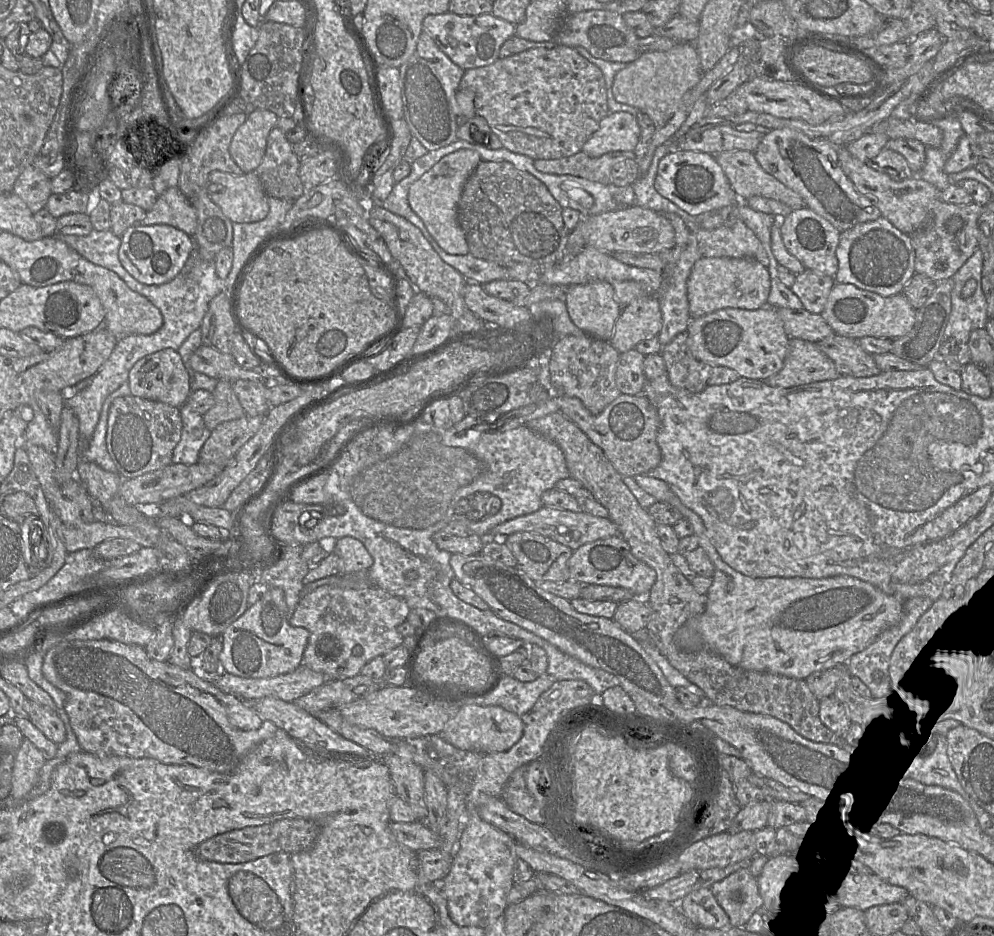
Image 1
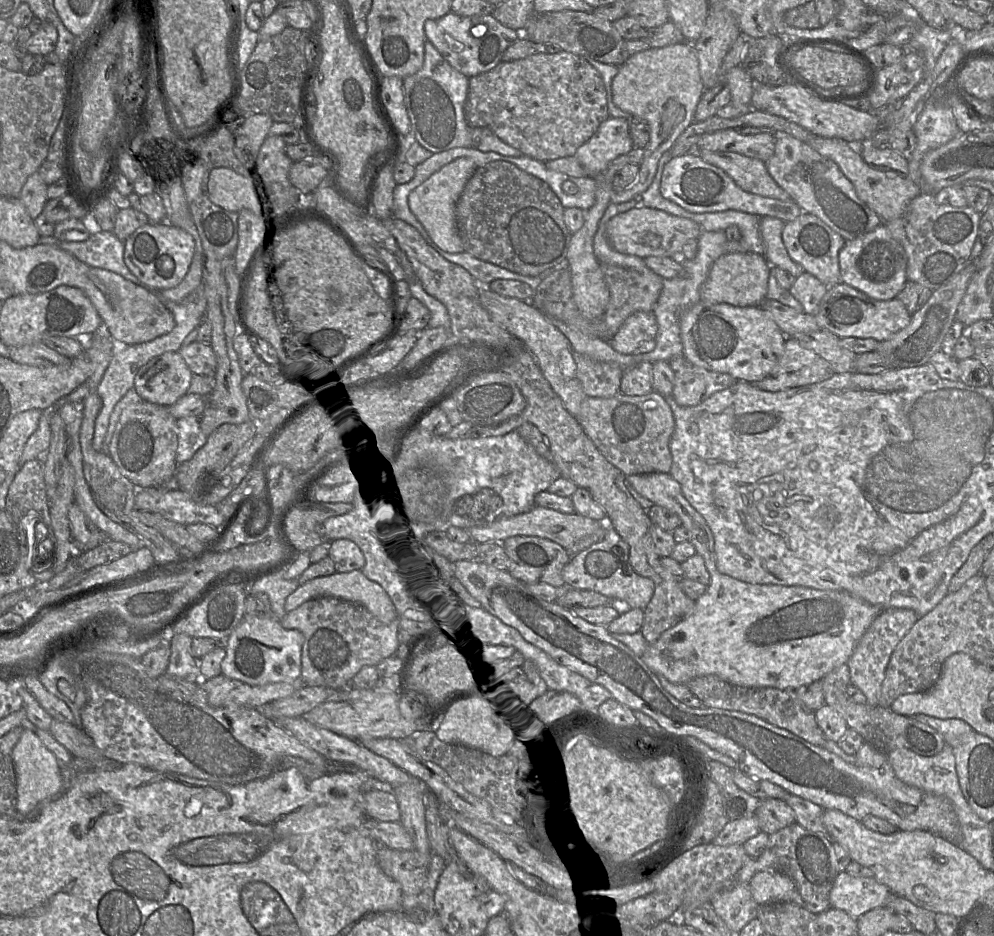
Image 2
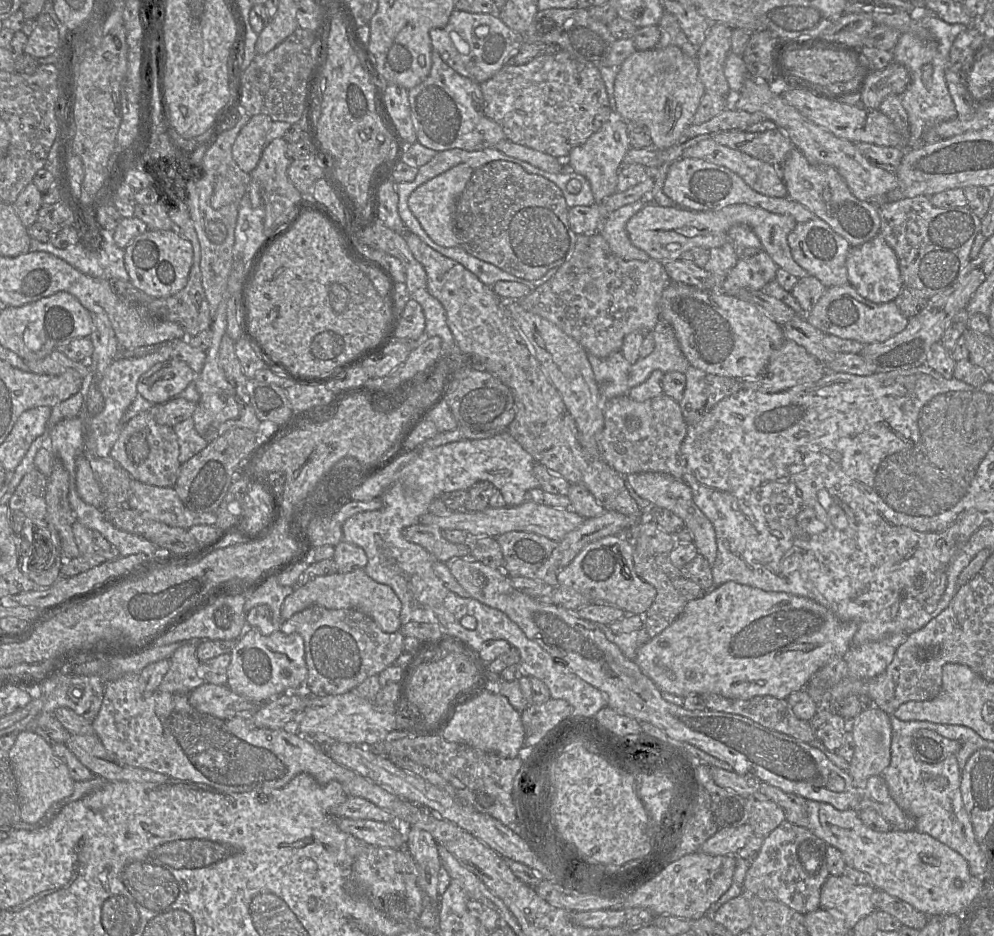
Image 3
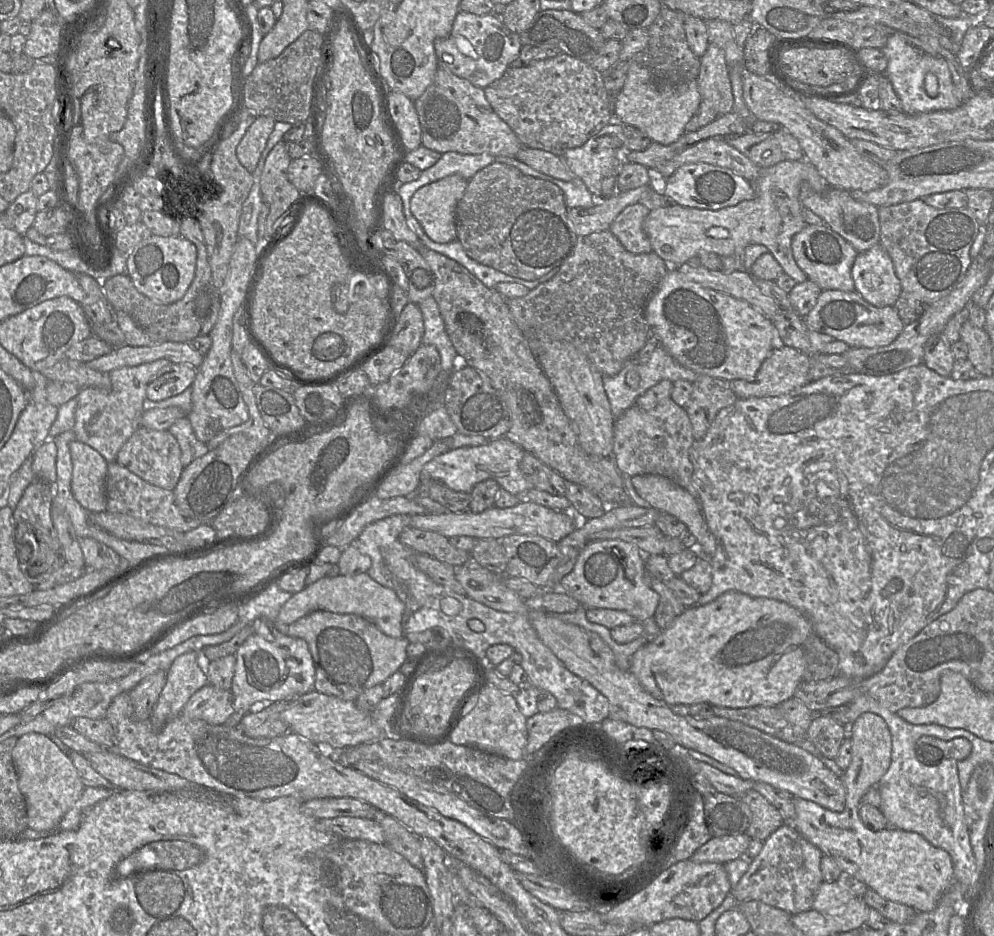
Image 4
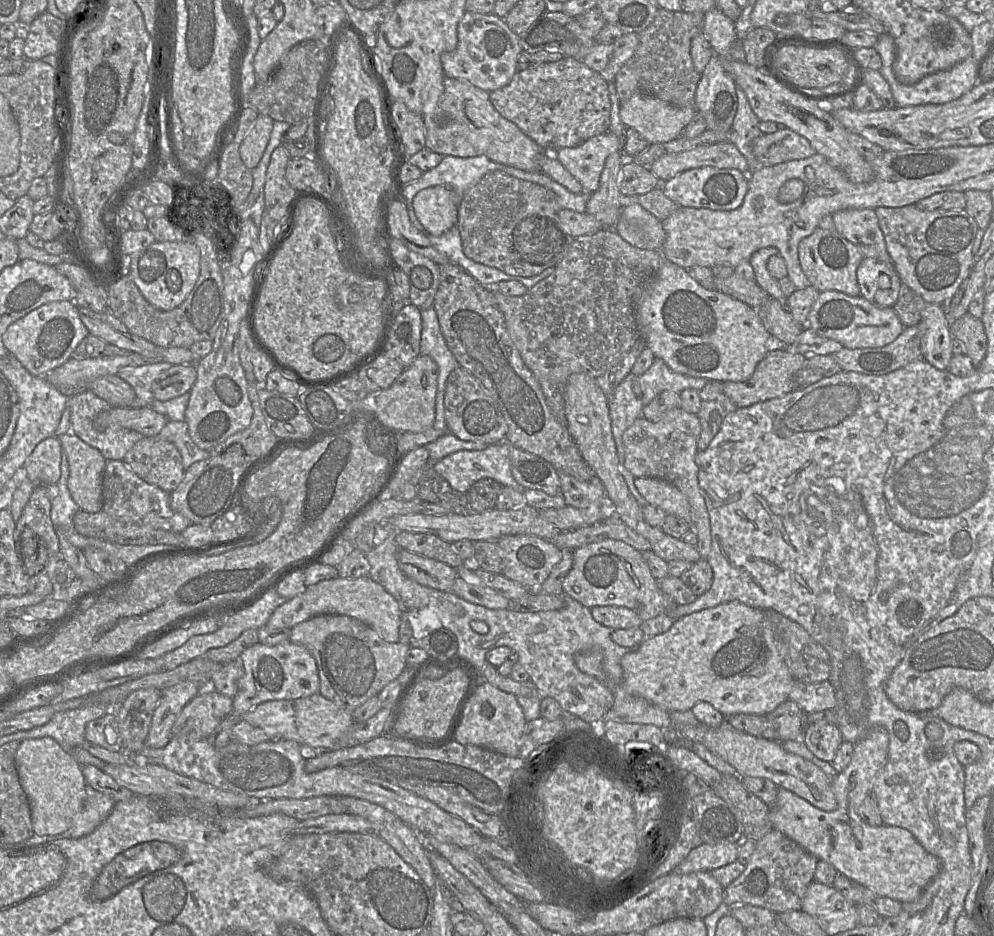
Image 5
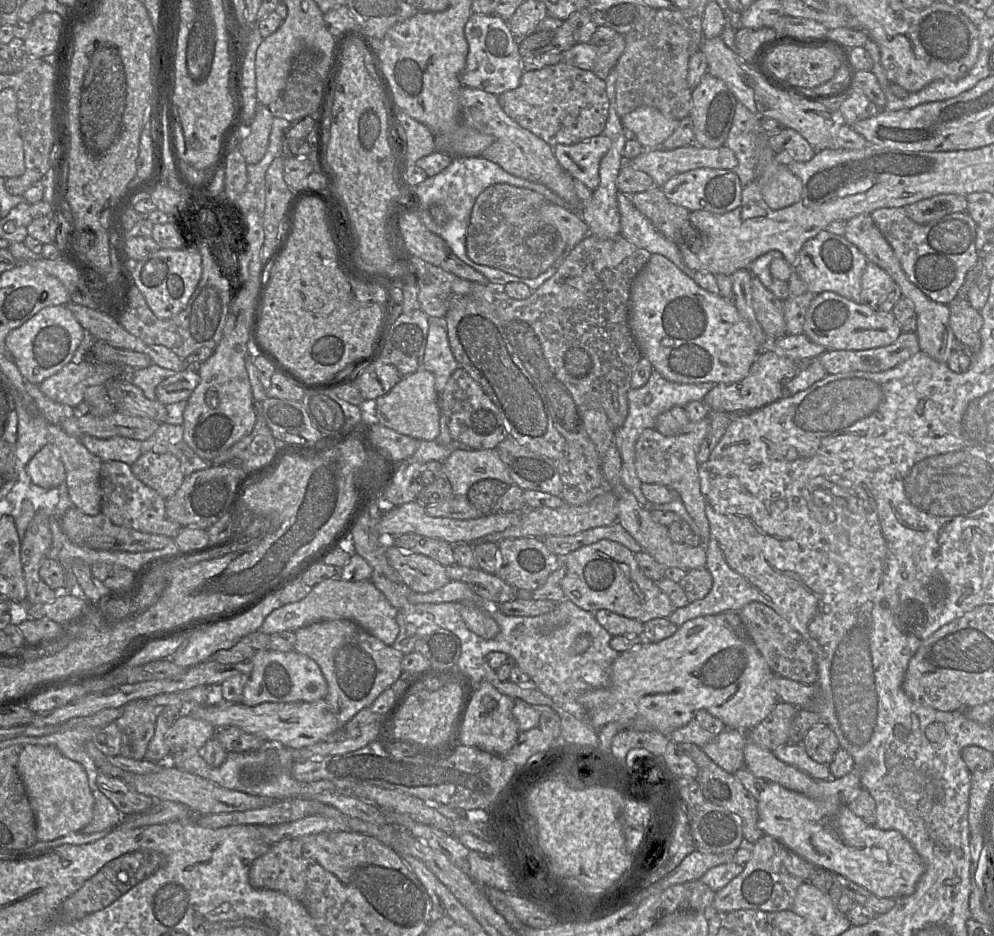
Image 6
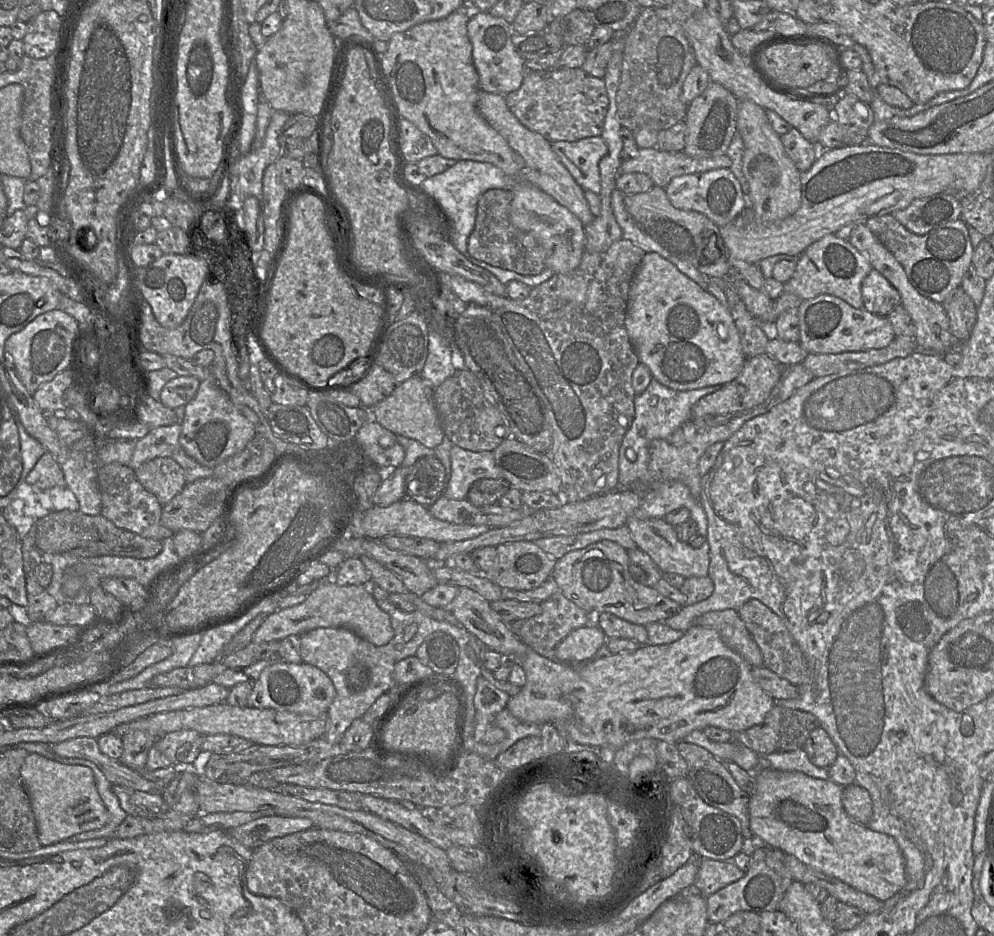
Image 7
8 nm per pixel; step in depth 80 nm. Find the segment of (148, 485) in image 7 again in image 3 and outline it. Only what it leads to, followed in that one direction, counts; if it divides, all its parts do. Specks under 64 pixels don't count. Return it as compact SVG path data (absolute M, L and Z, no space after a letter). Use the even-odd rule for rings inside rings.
M148 410L138 413L122 426L110 456L135 480L159 487L174 487L181 466L179 453L173 427L157 424Z

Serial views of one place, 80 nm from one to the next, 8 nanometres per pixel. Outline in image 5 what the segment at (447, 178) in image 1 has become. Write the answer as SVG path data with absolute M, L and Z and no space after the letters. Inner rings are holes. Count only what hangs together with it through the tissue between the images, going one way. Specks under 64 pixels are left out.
M437 185L419 191L413 199L413 209L429 234L441 236L457 225L459 203L457 193Z

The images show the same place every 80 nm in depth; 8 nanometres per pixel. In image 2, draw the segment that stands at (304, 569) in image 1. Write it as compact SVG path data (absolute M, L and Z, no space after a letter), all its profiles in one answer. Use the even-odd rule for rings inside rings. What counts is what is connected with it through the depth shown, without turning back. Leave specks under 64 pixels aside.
M282 572L266 576L248 587L249 594L265 593L268 595L273 616L282 620L287 614L285 602L289 595L300 586L298 579L287 580Z

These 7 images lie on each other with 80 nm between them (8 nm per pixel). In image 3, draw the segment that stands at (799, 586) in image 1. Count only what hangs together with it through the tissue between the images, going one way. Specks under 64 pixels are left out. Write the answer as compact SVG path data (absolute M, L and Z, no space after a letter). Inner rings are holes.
M643 472L627 475L627 480L634 491L651 503L651 507L665 508L680 517L693 535L699 554L703 555L709 564L713 564L717 555L716 535L712 523L694 503L691 488L682 480L662 472ZM729 581L711 591L705 592L701 597L687 602L682 613L672 624L638 649L635 662L661 692L667 692L683 698L690 694L702 695L712 693L730 699L745 700L756 696L772 696L778 699L786 699L791 693L803 689L811 676L822 666L837 657L843 657L849 649L857 629L858 624L856 622L840 620L830 609L810 598L785 592L764 591L759 588Z

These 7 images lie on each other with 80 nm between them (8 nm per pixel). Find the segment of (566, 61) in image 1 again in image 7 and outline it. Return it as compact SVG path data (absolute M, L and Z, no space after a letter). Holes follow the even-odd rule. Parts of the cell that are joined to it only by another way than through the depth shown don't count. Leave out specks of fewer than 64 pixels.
M554 67L544 71L527 71L520 88L504 96L507 106L521 124L541 134L550 143L601 136L609 107L604 80L590 75L581 68Z

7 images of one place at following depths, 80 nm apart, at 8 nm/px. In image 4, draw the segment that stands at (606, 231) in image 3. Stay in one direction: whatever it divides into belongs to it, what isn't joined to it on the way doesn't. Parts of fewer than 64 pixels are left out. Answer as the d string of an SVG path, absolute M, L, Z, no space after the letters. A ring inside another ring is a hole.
M641 203L626 207L613 221L609 231L623 247L633 254L652 251L650 240L643 229L643 223L650 210Z

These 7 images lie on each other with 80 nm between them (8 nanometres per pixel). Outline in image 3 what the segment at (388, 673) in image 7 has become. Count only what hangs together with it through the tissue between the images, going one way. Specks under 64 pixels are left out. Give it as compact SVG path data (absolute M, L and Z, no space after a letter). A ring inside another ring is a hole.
M314 605L283 621L280 630L285 634L298 633L304 640L308 673L303 690L311 696L339 695L349 692L368 677L379 675L384 669L395 664L404 653L404 637L400 631L386 633L372 618L355 609L331 610Z

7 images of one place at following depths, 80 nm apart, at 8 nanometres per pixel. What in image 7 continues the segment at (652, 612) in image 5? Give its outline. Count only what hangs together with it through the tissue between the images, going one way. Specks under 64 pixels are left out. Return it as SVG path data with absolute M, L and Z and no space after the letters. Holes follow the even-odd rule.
M602 540L565 554L556 561L551 577L559 591L589 615L608 612L627 622L646 626L663 622L681 610L680 604L661 595L653 587L636 582L628 566L627 550L613 541Z

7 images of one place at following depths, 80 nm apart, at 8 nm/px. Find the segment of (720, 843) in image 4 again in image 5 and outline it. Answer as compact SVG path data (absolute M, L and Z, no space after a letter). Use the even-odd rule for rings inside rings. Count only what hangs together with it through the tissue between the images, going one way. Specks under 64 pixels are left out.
M738 843L705 844L692 849L687 857L672 871L678 874L688 874L698 871L712 871L729 863L738 857Z

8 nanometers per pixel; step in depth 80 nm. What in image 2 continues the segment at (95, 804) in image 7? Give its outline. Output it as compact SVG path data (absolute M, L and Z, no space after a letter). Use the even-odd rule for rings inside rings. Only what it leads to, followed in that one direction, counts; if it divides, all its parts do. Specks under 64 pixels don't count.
M24 729L13 748L12 760L16 773L17 811L21 817L26 817L44 801L57 798L64 791L62 769L58 758L31 729Z

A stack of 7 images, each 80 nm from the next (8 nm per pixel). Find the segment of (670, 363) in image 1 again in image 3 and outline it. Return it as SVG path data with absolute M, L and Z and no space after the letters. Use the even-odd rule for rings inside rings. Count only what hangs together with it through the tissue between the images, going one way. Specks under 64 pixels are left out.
M691 365L684 372L684 375L686 377L686 385L683 397L678 403L687 425L699 423L719 401L741 389L741 380L710 374Z

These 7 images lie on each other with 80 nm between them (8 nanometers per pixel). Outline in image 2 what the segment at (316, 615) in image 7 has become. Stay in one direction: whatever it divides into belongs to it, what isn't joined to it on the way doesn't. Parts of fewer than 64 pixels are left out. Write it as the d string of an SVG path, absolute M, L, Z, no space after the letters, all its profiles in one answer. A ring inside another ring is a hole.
M361 570L348 573L334 573L330 576L314 578L289 595L285 602L285 611L289 613L303 603L321 597L333 597L364 606L383 624L390 624L398 618L396 608L386 591L378 583L368 579Z

